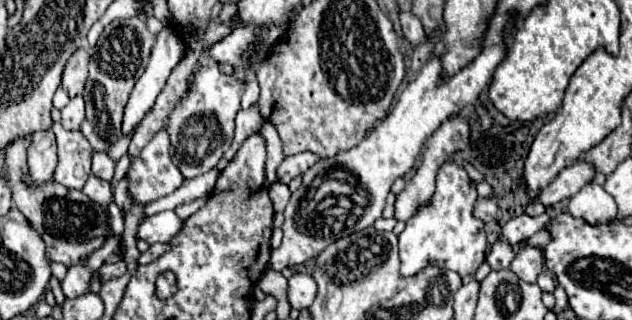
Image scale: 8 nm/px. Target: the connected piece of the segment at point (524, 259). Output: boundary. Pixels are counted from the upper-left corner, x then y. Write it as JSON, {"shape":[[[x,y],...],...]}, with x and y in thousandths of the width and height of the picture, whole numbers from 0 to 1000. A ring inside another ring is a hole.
{"shape":[[[839,772],[826,778],[826,791],[820,791],[820,803],[810,816],[807,841],[832,884],[848,884],[851,859],[861,853],[861,797],[851,772]]]}

